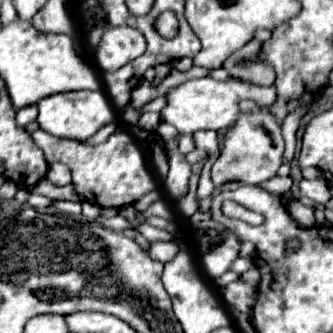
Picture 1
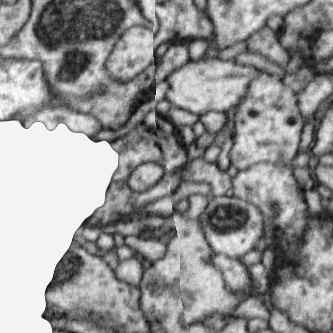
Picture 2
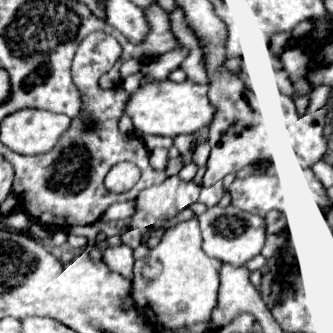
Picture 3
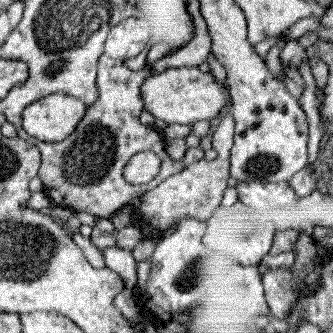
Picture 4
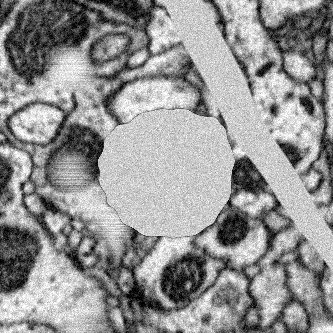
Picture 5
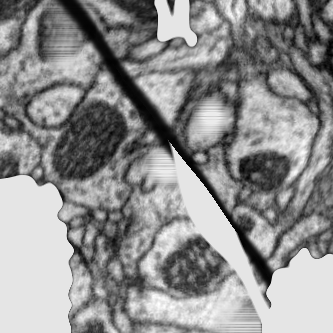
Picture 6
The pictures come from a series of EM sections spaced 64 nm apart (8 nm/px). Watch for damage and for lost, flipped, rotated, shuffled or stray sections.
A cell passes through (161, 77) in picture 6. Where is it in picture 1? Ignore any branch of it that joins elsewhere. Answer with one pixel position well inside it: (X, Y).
(201, 105)

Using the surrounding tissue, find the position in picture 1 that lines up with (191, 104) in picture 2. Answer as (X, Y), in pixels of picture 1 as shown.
(177, 122)

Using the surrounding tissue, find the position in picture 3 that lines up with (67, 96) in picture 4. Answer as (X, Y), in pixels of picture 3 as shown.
(43, 108)

